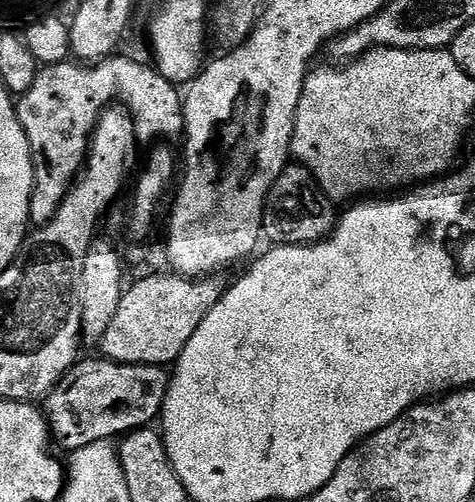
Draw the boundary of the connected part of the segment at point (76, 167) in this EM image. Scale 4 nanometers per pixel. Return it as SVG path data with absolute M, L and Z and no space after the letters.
M120 54L111 55L107 59L95 63L67 62L65 64L47 64L39 71L36 82L28 91L21 93L17 101L18 121L24 126L26 137L30 143L30 153L34 159L34 189L30 195L30 224L41 226L52 219L56 210L64 202L64 198L70 193L74 181L78 179L78 173L85 165L90 150L90 138L94 135L94 128L102 113L111 107L113 100L119 100L121 107L125 109L134 122L134 133L138 135L143 145L153 145L154 139L158 142L170 142L173 136L183 135L186 123L182 117L184 103L183 93L179 85L174 81L164 78L158 72L157 67L149 63L137 64Z

